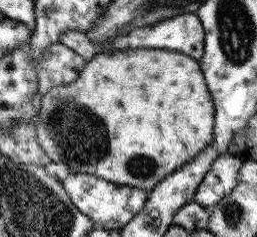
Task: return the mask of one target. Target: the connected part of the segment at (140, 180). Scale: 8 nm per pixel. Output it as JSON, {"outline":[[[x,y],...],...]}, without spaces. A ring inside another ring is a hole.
{"outline":[[[120,50],[120,52],[99,52],[94,55],[90,62],[86,63],[82,73],[70,84],[57,86],[50,89],[42,98],[40,112],[37,114],[35,140],[44,150],[45,158],[48,161],[63,162],[72,168],[74,172],[91,174],[103,178],[108,182],[119,185],[132,186],[144,190],[151,190],[164,180],[169,174],[190,162],[197,154],[200,154],[213,140],[213,128],[215,123],[214,104],[212,96],[206,88],[202,70],[194,58],[188,58],[186,54],[172,52],[172,50]]]}

